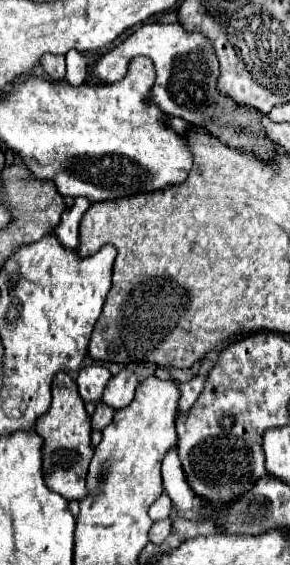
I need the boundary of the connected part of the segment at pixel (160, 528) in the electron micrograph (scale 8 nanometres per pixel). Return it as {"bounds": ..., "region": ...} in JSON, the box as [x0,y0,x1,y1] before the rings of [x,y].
{"bounds":[149,518,171,544],"region":[[[167,518],[167,520],[159,520],[159,522],[155,522],[155,524],[151,526],[151,530],[149,530],[149,542],[153,542],[153,544],[161,544],[161,542],[169,536],[169,526],[171,526],[169,518]]]}

